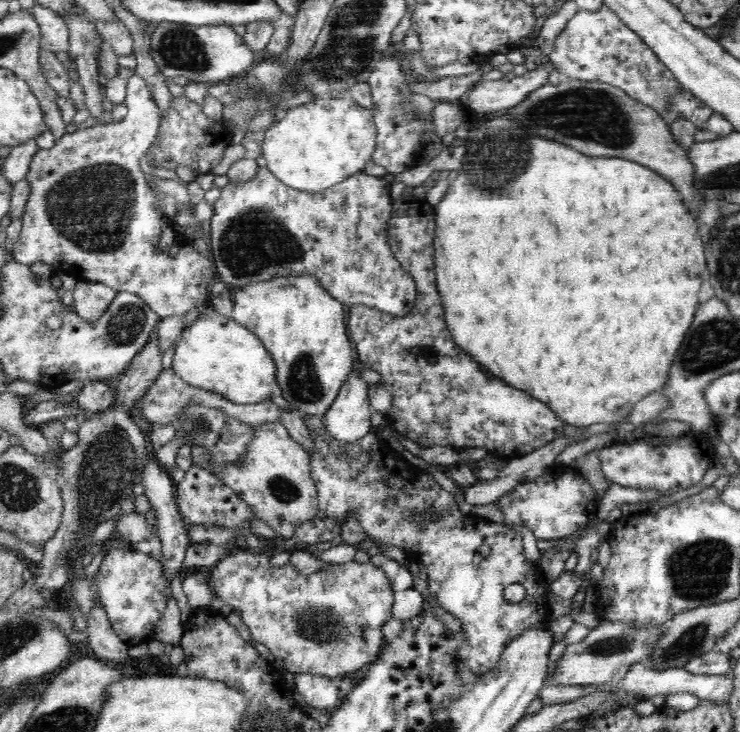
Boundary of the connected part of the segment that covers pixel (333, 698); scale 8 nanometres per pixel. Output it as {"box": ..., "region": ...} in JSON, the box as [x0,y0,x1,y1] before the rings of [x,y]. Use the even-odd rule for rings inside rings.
{"box":[294,674,342,710],"region":[[[296,674],[294,690],[300,692],[304,700],[316,710],[328,710],[342,702],[342,698],[338,698],[338,680],[318,674]]]}

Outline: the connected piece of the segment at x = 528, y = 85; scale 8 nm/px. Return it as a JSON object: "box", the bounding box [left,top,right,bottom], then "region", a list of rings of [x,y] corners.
{"box":[470,66,550,114],"region":[[[538,66],[536,70],[528,70],[524,76],[508,76],[504,80],[488,80],[478,82],[470,92],[470,110],[474,114],[492,114],[506,112],[522,104],[528,94],[548,84],[550,70]]]}

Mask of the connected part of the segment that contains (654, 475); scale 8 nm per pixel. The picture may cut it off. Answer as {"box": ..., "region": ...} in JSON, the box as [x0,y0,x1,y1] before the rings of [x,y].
{"box":[598,432,714,496],"region":[[[688,432],[680,438],[662,438],[646,434],[634,444],[628,442],[612,442],[612,446],[598,450],[602,460],[602,470],[606,480],[612,484],[620,484],[624,488],[644,488],[644,490],[660,490],[664,496],[686,490],[702,480],[702,476],[714,466],[714,444],[708,434]]]}

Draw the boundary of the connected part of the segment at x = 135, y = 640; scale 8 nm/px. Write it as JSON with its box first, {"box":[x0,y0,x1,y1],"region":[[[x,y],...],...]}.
{"box":[94,540,168,646],"region":[[[120,540],[104,550],[104,562],[94,576],[94,588],[98,588],[100,602],[110,618],[110,624],[120,640],[128,646],[148,644],[154,636],[154,628],[168,606],[168,588],[162,572],[162,564],[150,554],[138,552],[132,544]]]}

